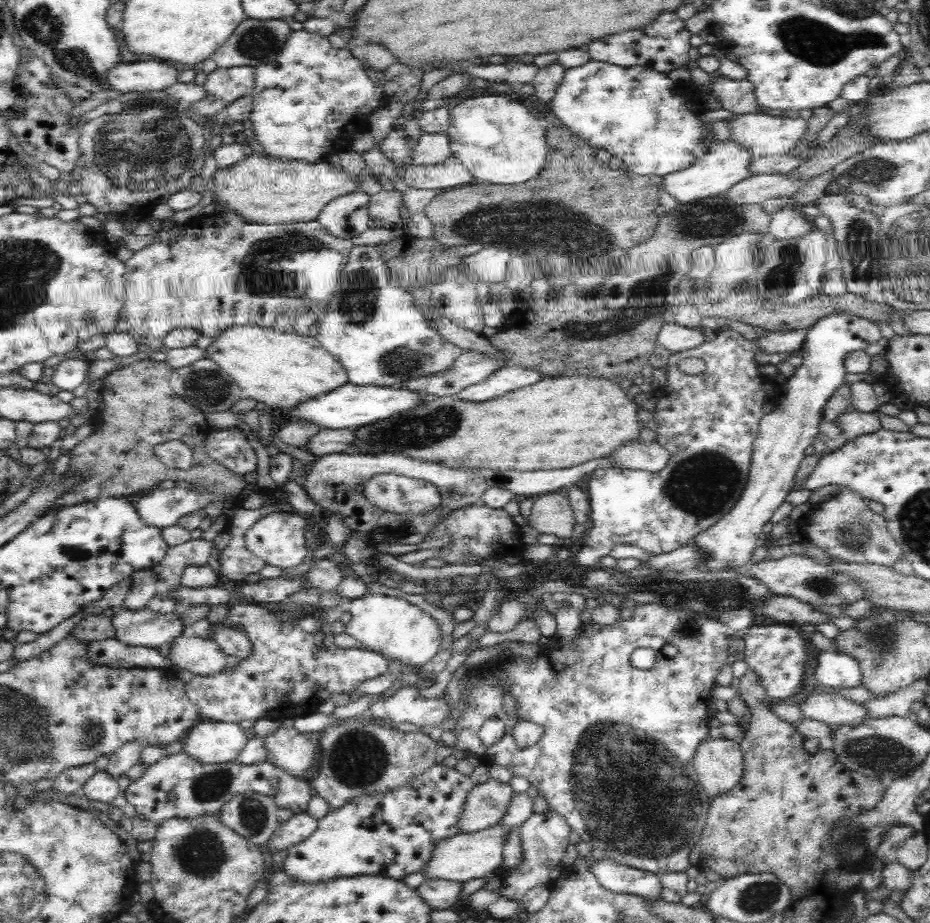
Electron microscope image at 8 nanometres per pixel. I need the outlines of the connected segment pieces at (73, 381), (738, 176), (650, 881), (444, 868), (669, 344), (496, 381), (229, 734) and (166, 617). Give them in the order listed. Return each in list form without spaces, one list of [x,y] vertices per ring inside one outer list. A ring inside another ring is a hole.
[[[82,356],[65,358],[54,367],[49,382],[56,388],[60,388],[60,390],[72,392],[72,390],[86,382],[86,376],[88,375],[89,361],[86,358]]]
[[[714,142],[711,144],[711,149],[700,160],[692,161],[687,169],[662,176],[661,188],[664,194],[672,196],[677,204],[692,205],[695,201],[703,200],[703,198],[727,193],[738,182],[746,181],[753,175],[751,172],[752,160],[754,160],[753,154],[747,148],[743,148],[740,143]]]
[[[606,858],[590,860],[592,870],[600,886],[620,894],[636,894],[644,900],[660,898],[660,877],[637,868],[618,864],[614,859]]]
[[[498,825],[479,830],[472,834],[458,832],[454,837],[436,842],[430,864],[426,864],[419,872],[428,880],[445,880],[461,884],[472,878],[483,878],[494,870],[503,860],[503,842],[509,831]]]
[[[663,324],[657,334],[656,344],[670,354],[697,347],[708,339],[713,332],[701,328],[688,328],[674,324]]]
[[[509,364],[506,367],[498,367],[484,380],[481,380],[478,384],[467,386],[456,396],[465,401],[484,402],[484,400],[496,398],[500,394],[510,393],[513,390],[536,384],[541,378],[543,376],[540,372],[526,370],[516,364]]]
[[[200,719],[198,723],[187,730],[186,736],[182,738],[181,750],[187,752],[188,756],[197,760],[200,764],[230,763],[242,746],[247,743],[249,732],[240,729],[239,723],[216,722]]]
[[[147,606],[139,609],[120,607],[109,618],[114,627],[114,639],[127,646],[156,649],[185,632],[174,613],[157,613]]]

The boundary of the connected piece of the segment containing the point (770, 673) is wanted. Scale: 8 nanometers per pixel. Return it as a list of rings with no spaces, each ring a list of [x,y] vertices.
[[[782,623],[771,626],[752,625],[744,639],[746,640],[744,661],[765,687],[766,696],[780,700],[802,692],[802,668],[806,666],[808,650],[806,650],[804,638],[796,630],[786,628],[786,624]]]

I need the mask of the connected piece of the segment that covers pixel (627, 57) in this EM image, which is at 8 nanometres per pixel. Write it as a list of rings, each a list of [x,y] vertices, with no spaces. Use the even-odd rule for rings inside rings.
[[[660,14],[652,26],[644,30],[628,30],[628,34],[608,34],[608,38],[598,38],[590,42],[590,59],[616,66],[645,66],[650,70],[670,73],[687,66],[690,61],[690,30],[678,14]]]

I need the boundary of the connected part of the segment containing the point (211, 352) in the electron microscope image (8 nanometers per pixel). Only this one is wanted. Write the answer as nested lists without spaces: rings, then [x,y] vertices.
[[[254,324],[222,330],[205,348],[205,357],[233,378],[245,398],[264,402],[274,409],[288,410],[300,400],[325,395],[347,382],[347,371],[315,337],[284,333],[273,327]]]

